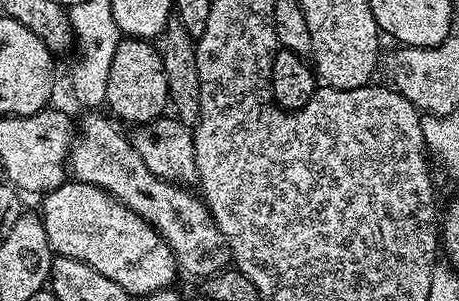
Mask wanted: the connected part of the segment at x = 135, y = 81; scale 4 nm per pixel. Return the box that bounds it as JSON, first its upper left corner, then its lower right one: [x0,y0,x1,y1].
[105,37,169,127]

